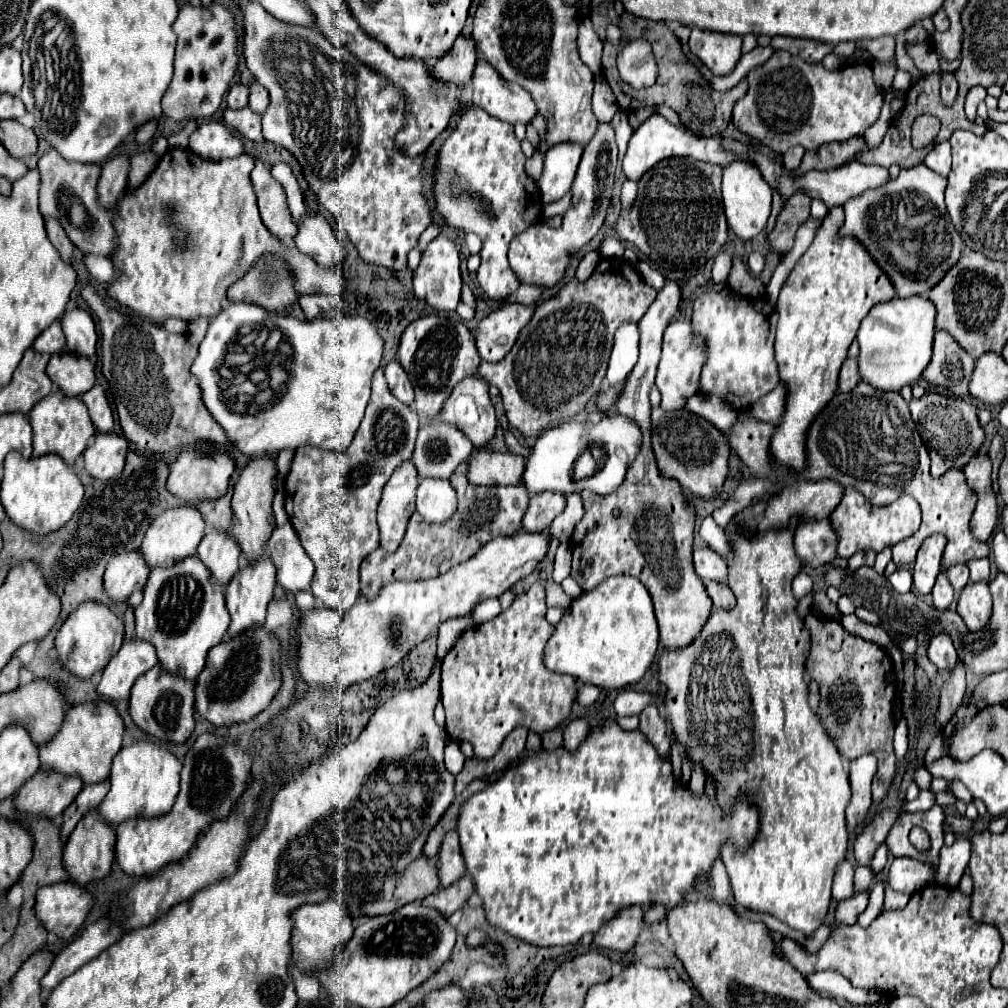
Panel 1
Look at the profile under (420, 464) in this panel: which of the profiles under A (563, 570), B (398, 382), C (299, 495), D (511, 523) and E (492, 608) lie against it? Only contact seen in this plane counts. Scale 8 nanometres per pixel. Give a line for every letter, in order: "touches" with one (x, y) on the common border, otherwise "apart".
A: apart
B: apart
C: touches (415, 440)
D: touches (455, 468)
E: apart

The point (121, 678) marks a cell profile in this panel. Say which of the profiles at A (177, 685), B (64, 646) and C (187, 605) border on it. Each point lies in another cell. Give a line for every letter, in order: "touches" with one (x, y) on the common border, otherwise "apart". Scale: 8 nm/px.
A: touches (139, 677)
B: touches (110, 659)
C: touches (152, 646)

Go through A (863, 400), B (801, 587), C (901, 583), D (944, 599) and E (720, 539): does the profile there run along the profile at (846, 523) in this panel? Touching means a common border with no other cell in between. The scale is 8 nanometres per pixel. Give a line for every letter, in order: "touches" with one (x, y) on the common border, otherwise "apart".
A: touches (889, 504)
B: apart
C: apart
D: apart
E: apart

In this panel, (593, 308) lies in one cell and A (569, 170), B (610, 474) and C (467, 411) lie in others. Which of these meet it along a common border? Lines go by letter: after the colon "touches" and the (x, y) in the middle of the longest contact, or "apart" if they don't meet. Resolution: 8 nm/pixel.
A: apart
B: touches (551, 427)
C: touches (481, 378)

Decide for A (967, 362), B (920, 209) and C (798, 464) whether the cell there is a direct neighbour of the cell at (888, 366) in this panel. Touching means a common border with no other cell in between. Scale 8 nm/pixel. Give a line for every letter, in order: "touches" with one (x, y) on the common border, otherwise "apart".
A: touches (931, 353)
B: touches (912, 295)
C: touches (869, 312)

